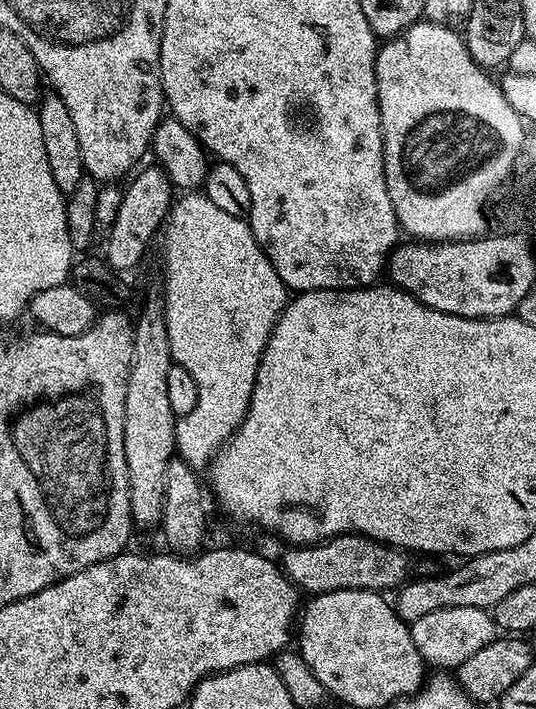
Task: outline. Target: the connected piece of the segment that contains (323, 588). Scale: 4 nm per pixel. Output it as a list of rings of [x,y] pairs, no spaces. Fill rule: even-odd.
[[[363,534],[334,536],[331,540],[325,540],[318,544],[288,546],[285,549],[282,571],[304,594],[319,594],[334,590],[350,590],[351,588],[384,594],[387,593],[387,588],[399,589],[409,579],[410,573],[408,571],[412,568],[411,562],[408,561],[411,560],[409,553],[405,552],[403,548],[393,548],[386,544],[380,544]]]

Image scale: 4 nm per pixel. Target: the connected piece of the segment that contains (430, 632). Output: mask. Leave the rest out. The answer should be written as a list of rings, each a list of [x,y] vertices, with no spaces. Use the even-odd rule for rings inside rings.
[[[450,606],[446,610],[433,610],[431,614],[411,621],[414,646],[418,646],[418,654],[425,665],[436,670],[455,670],[466,658],[478,654],[482,646],[497,639],[498,629],[492,620],[492,613],[486,608],[474,606]]]

